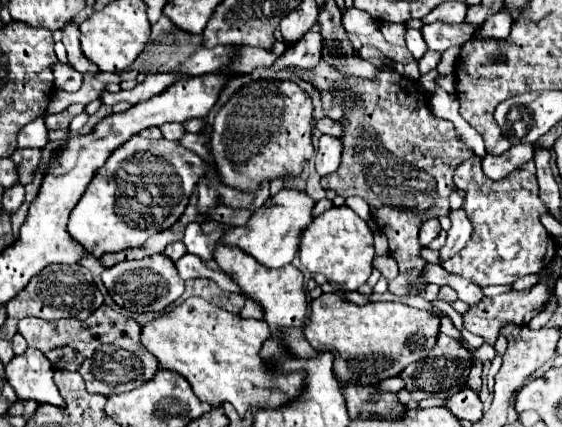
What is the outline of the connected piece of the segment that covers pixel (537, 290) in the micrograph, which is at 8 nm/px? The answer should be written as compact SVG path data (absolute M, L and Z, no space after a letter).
M534 285L530 291L508 291L496 297L482 297L480 303L472 305L466 313L464 313L464 327L470 333L476 333L484 339L484 343L494 345L496 337L500 335L500 329L506 323L514 323L514 325L526 325L534 315L538 315L544 309L546 303L546 285Z

